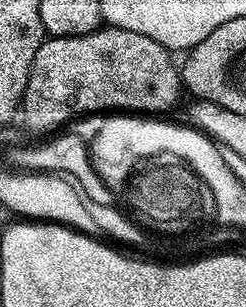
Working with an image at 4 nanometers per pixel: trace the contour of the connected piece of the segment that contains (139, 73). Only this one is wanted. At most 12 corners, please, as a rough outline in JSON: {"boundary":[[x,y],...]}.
{"boundary":[[132,30],[51,36],[21,119],[166,114],[184,96],[170,49]]}

